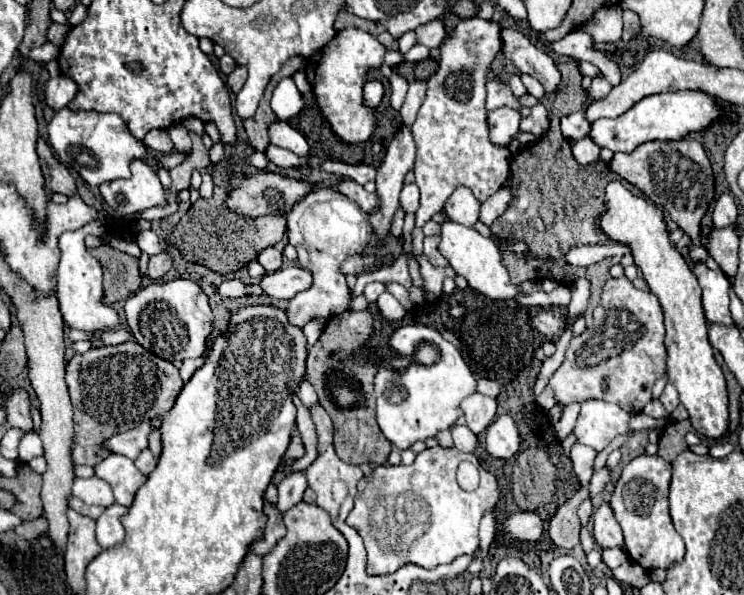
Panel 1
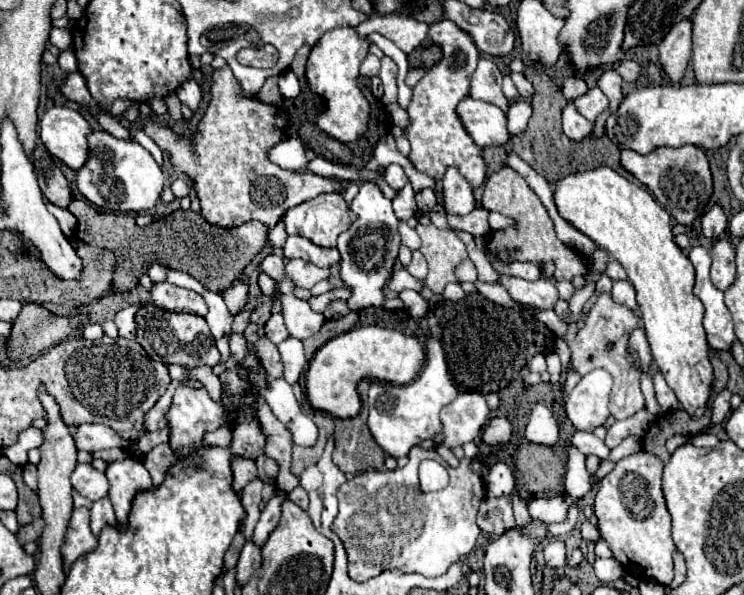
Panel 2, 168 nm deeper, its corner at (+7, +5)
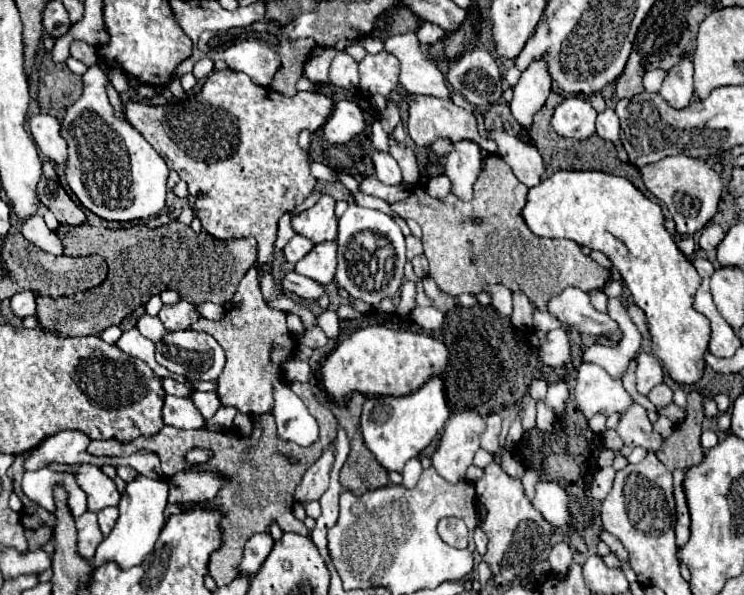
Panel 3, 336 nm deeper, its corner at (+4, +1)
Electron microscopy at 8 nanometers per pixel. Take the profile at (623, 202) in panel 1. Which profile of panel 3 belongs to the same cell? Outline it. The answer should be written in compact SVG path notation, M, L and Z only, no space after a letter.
M557 171L549 179L529 189L527 203L521 209L521 217L537 237L571 239L579 245L587 245L589 249L605 253L613 267L621 273L621 279L631 291L635 305L639 305L647 313L651 325L653 353L663 361L669 377L681 385L693 385L701 379L705 369L703 355L707 351L711 335L707 317L693 309L693 297L697 287L701 285L701 277L679 251L669 231L663 227L663 213L657 203L649 201L635 185L617 175L601 171Z

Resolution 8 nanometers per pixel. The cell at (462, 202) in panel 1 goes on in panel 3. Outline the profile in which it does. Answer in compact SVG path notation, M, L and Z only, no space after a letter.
M475 141L453 143L451 153L445 157L445 169L453 183L453 193L463 201L469 201L473 195L473 183L481 171L481 159L481 147Z

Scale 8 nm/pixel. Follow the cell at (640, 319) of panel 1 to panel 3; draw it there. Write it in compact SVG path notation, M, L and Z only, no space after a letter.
M633 403L633 407L623 413L617 433L631 449L643 447L647 451L659 453L659 449L663 447L663 437L653 429L651 421L647 419L647 411L637 403Z

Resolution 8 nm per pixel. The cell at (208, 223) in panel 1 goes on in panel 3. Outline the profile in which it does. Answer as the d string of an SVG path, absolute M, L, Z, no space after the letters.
M171 221L169 225L163 225L159 229L149 229L147 225L133 225L129 229L103 229L103 227L91 227L91 225L79 225L79 227L69 227L69 225L59 225L53 231L61 243L63 243L63 255L67 257L83 257L83 255L101 255L107 265L109 273L107 279L101 283L101 287L93 287L83 293L75 295L65 295L65 297L37 297L37 319L39 325L45 329L59 331L63 337L79 337L79 335L99 335L103 329L111 325L119 325L127 315L131 315L135 309L147 305L147 301L153 295L159 295L163 289L173 289L177 291L183 299L191 303L205 303L213 301L219 305L225 305L243 275L247 273L249 267L255 265L257 261L257 243L255 239L215 239L207 231L195 233L189 225L183 225L179 221Z

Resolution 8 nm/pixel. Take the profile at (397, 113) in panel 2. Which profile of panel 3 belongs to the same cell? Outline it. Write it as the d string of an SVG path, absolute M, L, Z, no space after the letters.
M409 95L409 105L407 105L407 129L409 137L415 141L417 147L431 147L437 137L447 137L449 141L461 141L461 139L477 139L477 123L475 115L457 107L451 101L431 97L431 95Z

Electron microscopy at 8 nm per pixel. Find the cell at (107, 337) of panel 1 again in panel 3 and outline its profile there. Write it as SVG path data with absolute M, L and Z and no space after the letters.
M147 313L139 317L137 329L141 331L141 335L149 337L153 343L159 343L159 341L165 337L165 333L167 333L167 329L163 327L161 319L159 319L159 317L151 317L151 315L147 315Z

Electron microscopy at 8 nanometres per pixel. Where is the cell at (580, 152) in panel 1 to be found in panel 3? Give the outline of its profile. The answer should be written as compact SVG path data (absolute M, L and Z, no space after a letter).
M569 97L559 103L551 117L551 127L561 137L589 139L595 133L597 111L583 97Z

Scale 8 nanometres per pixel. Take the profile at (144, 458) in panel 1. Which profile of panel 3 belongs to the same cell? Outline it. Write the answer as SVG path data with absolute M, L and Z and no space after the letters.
M220 407L213 417L207 420L205 428L209 431L229 430L237 415L235 407Z

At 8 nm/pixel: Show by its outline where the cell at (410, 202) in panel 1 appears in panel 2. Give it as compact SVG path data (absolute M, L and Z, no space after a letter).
M388 165L386 167L386 183L394 191L402 191L402 187L408 183L408 177L400 165Z

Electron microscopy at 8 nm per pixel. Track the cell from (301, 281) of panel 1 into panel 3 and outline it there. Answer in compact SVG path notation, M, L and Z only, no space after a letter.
M321 241L313 245L313 249L295 265L299 275L311 277L321 285L329 285L335 277L337 269L337 243L335 241Z

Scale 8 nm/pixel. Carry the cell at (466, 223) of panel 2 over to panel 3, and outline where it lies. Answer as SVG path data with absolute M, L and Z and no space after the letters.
M489 285L487 293L493 297L493 307L503 315L511 317L513 313L513 303L511 303L511 291L503 285Z

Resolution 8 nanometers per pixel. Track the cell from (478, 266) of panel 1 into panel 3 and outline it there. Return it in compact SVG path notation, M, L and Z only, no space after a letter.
M569 287L561 295L549 301L549 313L563 325L579 331L581 335L601 335L613 329L613 319L607 313L599 313L585 291Z

